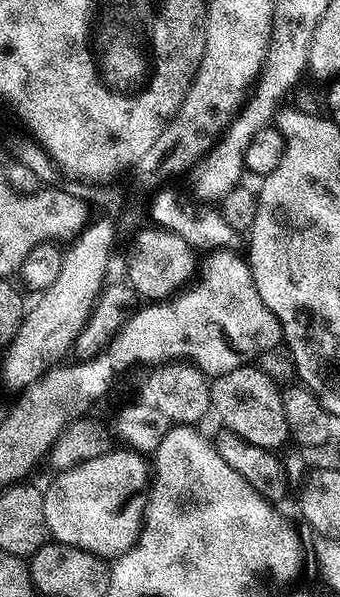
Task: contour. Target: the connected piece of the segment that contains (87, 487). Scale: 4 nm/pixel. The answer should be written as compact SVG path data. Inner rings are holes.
M123 447L117 449L86 461L77 468L67 469L54 478L56 481L51 486L46 486L43 494L45 523L48 534L58 544L72 545L98 557L114 559L130 551L139 540L139 533L143 530L143 511L147 508L149 465L143 462L146 460L140 454Z

